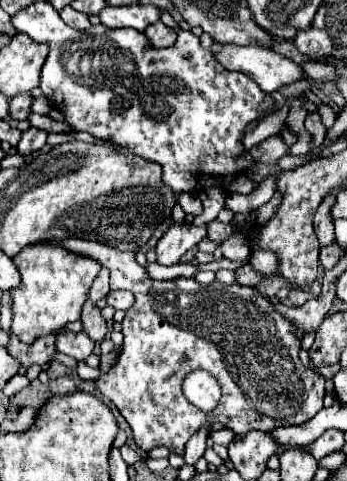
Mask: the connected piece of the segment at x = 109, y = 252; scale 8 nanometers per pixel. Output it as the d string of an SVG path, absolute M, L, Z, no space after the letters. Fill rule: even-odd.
M67 239L61 245L73 253L89 255L101 265L109 267L111 290L127 289L135 295L135 303L127 309L123 319L125 341L121 355L111 371L101 375L95 383L103 397L117 405L119 413L133 429L133 439L139 449L151 451L153 447L167 447L171 453L183 455L187 439L205 423L221 423L223 427L233 429L237 435L243 435L251 429L273 431L277 427L305 423L323 409L325 379L301 365L301 339L295 337L293 323L283 317L273 307L273 303L257 291L257 287L245 287L237 283L223 285L219 281L213 281L211 285L199 285L195 279L155 281L135 261L133 251L119 251L115 247L87 239ZM197 369L213 373L221 385L221 403L211 413L205 413L189 403L181 389L187 373Z

